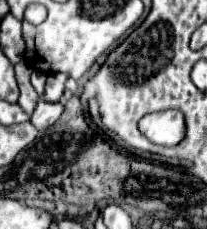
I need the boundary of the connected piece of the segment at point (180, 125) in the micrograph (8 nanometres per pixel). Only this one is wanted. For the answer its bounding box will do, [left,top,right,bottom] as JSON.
[138,110,186,146]

